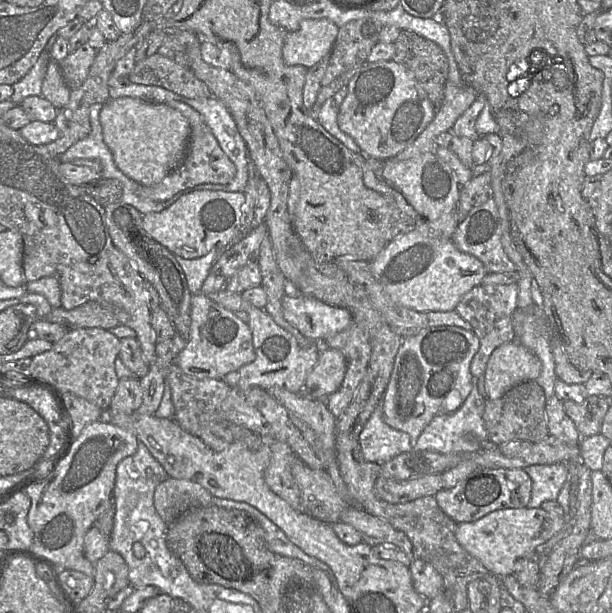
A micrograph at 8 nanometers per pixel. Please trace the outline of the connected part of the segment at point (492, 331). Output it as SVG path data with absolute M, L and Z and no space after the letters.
M517 283L507 285L478 285L472 288L469 292L467 292L456 306L455 310L457 311L457 313L472 326L472 331L479 338L480 347L478 352L472 359L470 365L470 372L474 378L478 378L478 381L479 377L485 373L487 363L493 351L497 347L515 340L515 334L512 324L512 315L518 308L517 297Z

